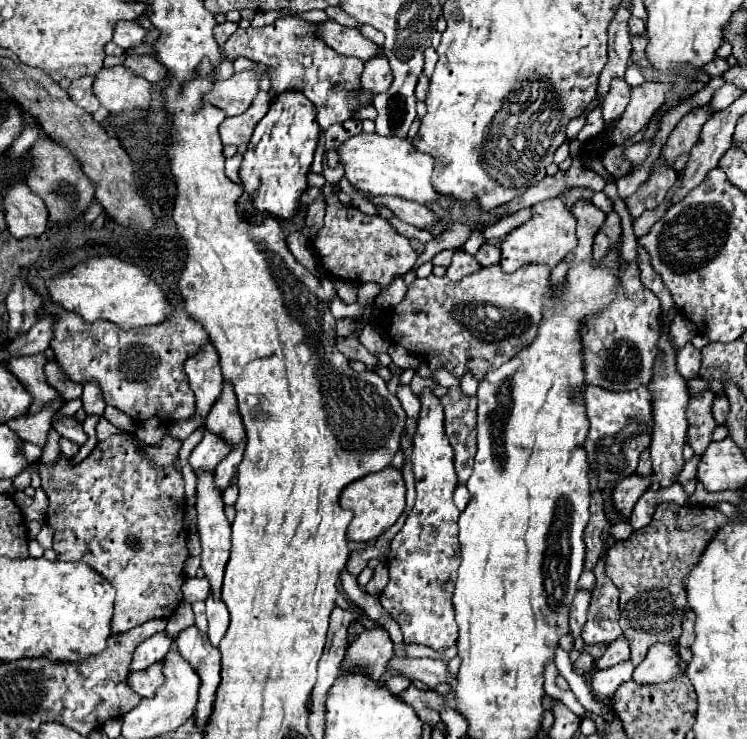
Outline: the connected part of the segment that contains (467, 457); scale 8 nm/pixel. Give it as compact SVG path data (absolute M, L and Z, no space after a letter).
M448 387L448 393L440 397L440 405L444 407L446 437L454 449L458 485L464 485L472 475L476 455L476 397L466 395L460 387Z

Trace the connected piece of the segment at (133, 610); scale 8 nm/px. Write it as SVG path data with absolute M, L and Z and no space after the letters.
M112 435L108 437L106 441L100 441L94 451L82 461L78 463L76 467L72 467L68 463L68 459L64 459L64 455L58 457L58 461L50 467L50 465L42 465L40 461L36 463L38 465L38 473L42 477L42 489L46 491L48 495L48 511L46 511L46 517L48 517L48 525L54 529L54 551L58 553L58 559L62 557L80 557L84 563L88 563L94 571L98 571L114 589L116 589L116 605L114 605L114 617L112 617L112 633L124 633L124 631L130 631L132 627L138 627L150 619L168 619L176 609L178 605L182 603L182 583L184 583L184 561L188 559L188 549L186 549L186 531L184 531L184 525L182 525L182 517L184 517L184 481L182 481L182 473L176 471L172 467L172 461L176 459L178 455L178 449L182 445L182 441L170 437L170 435L164 435L164 439L160 441L160 445L156 447L150 447L150 445L144 445L144 451L150 455L152 463L144 461L144 457L140 455L140 449L138 449L138 443L140 441L130 441L122 435Z

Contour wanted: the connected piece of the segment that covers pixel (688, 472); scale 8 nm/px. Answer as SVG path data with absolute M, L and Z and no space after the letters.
M694 455L690 460L686 461L684 467L678 476L678 482L683 487L690 480L691 477L695 477L697 474L697 466L700 461L700 456Z

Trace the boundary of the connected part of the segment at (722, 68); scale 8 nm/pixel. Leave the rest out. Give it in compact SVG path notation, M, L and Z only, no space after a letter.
M716 57L712 63L708 63L708 67L706 67L706 73L708 73L710 77L716 77L716 75L724 75L728 69L730 69L728 61L726 61L726 59L720 59L720 57Z

